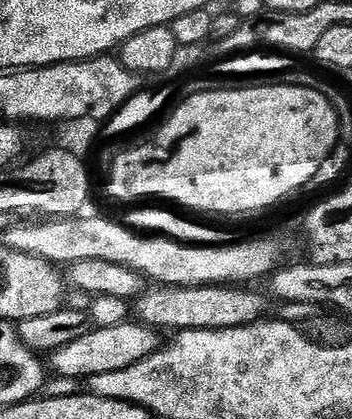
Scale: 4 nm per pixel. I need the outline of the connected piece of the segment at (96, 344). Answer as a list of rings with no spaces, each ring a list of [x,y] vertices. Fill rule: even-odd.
[[[124,322],[108,328],[95,326],[84,331],[83,336],[71,342],[69,346],[61,346],[61,350],[50,353],[49,368],[55,376],[67,376],[78,381],[97,374],[109,374],[113,370],[125,370],[125,366],[133,366],[141,362],[141,358],[152,356],[161,347],[159,336],[160,333],[156,329],[138,322]]]

